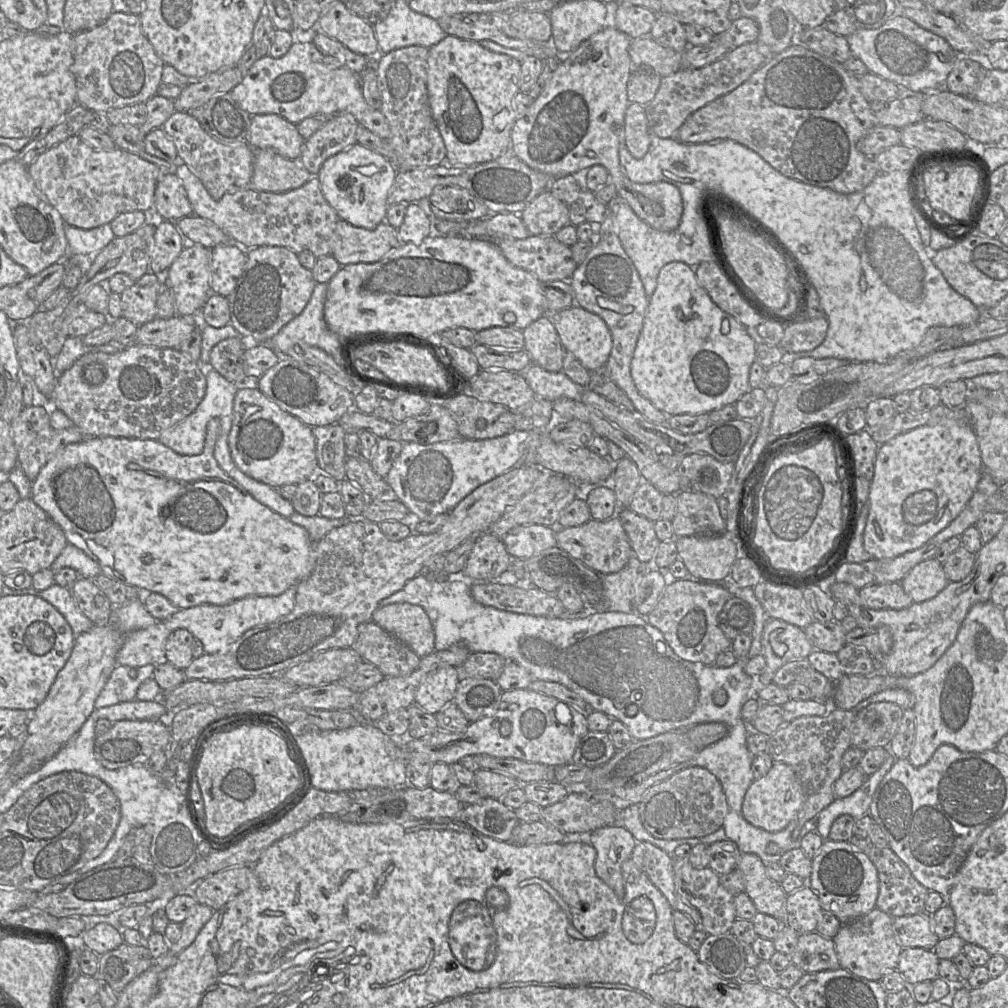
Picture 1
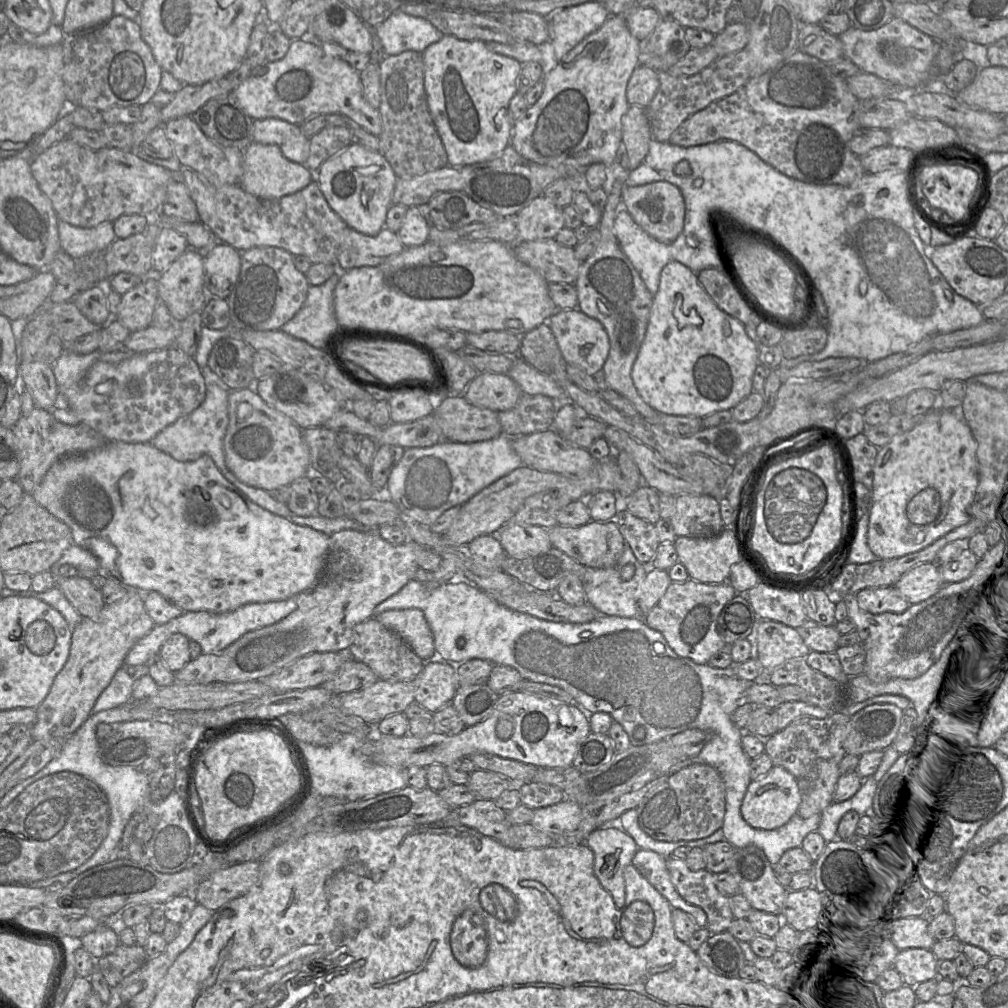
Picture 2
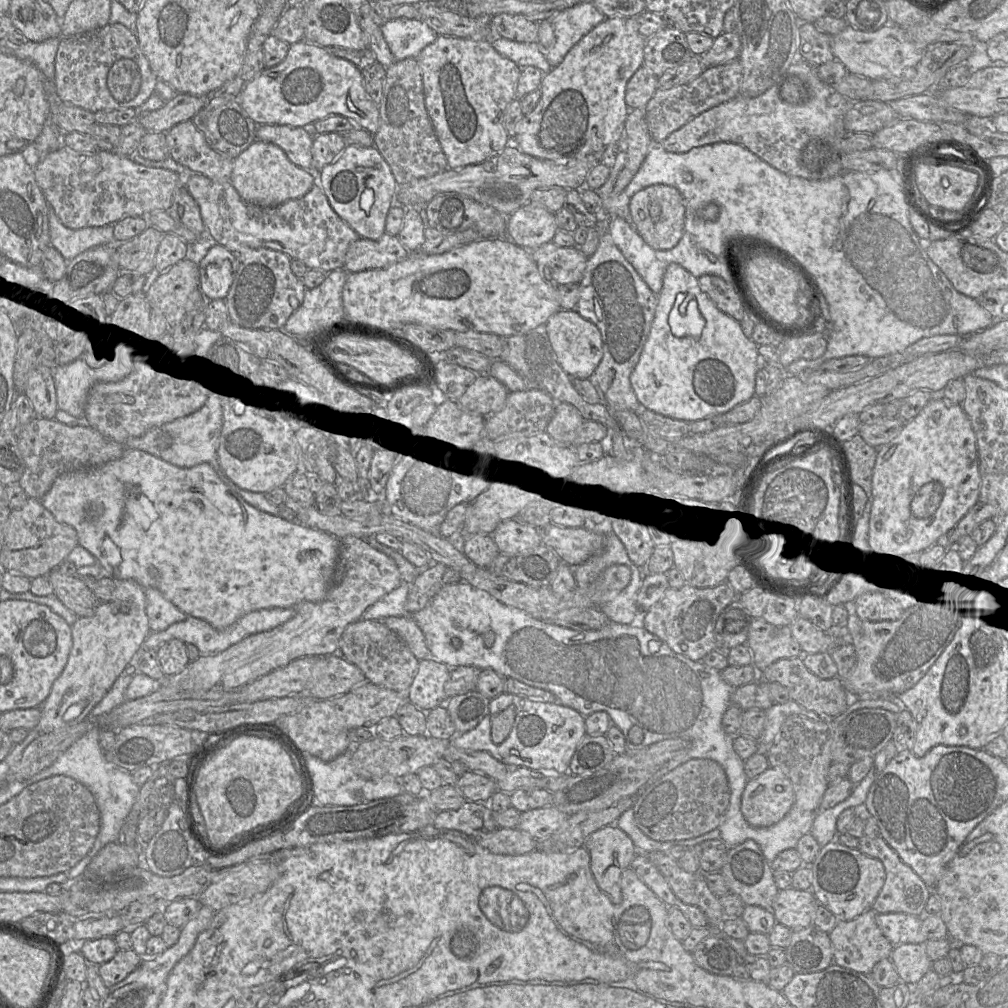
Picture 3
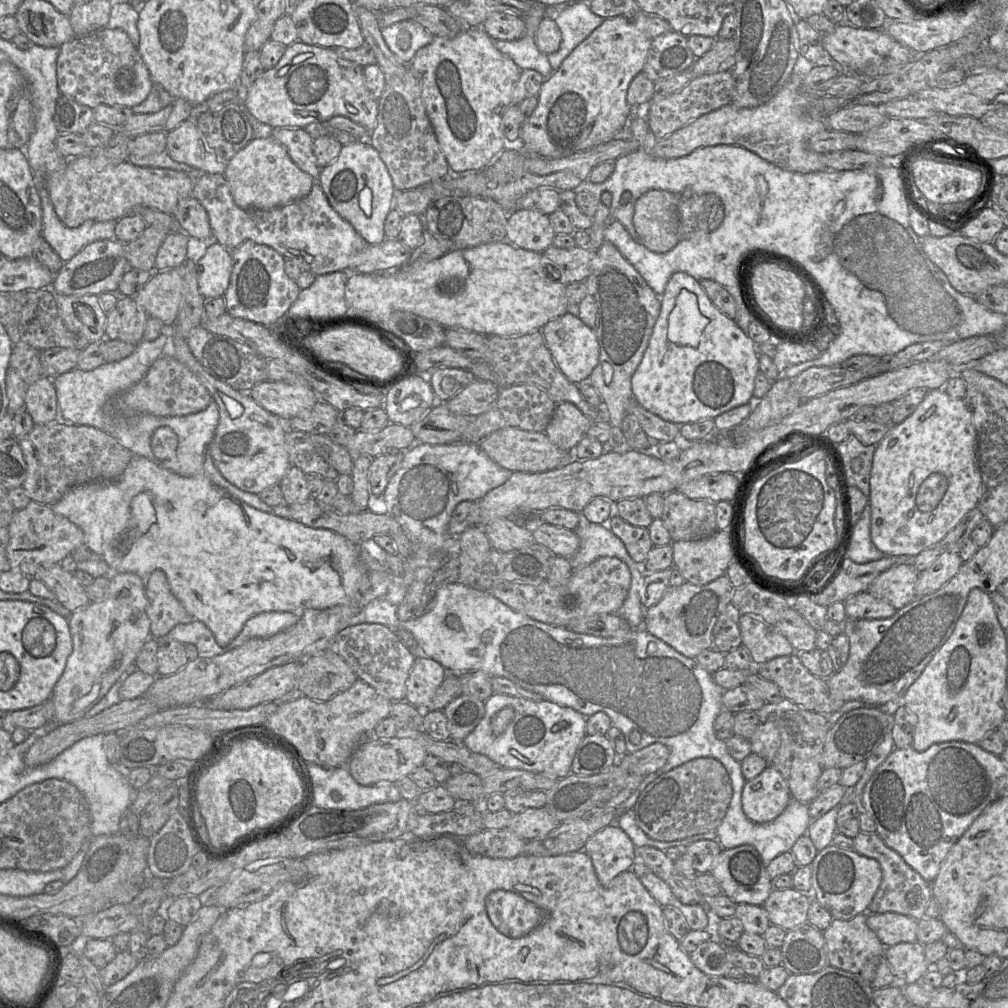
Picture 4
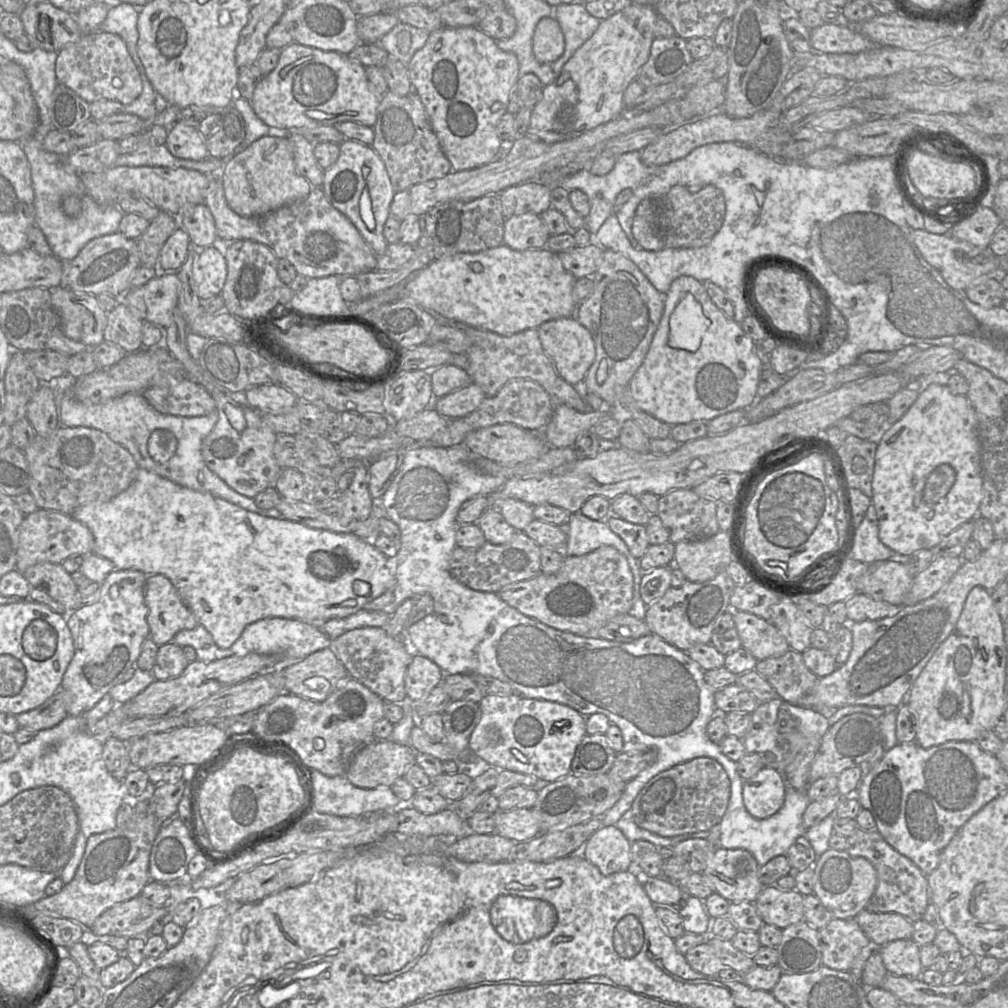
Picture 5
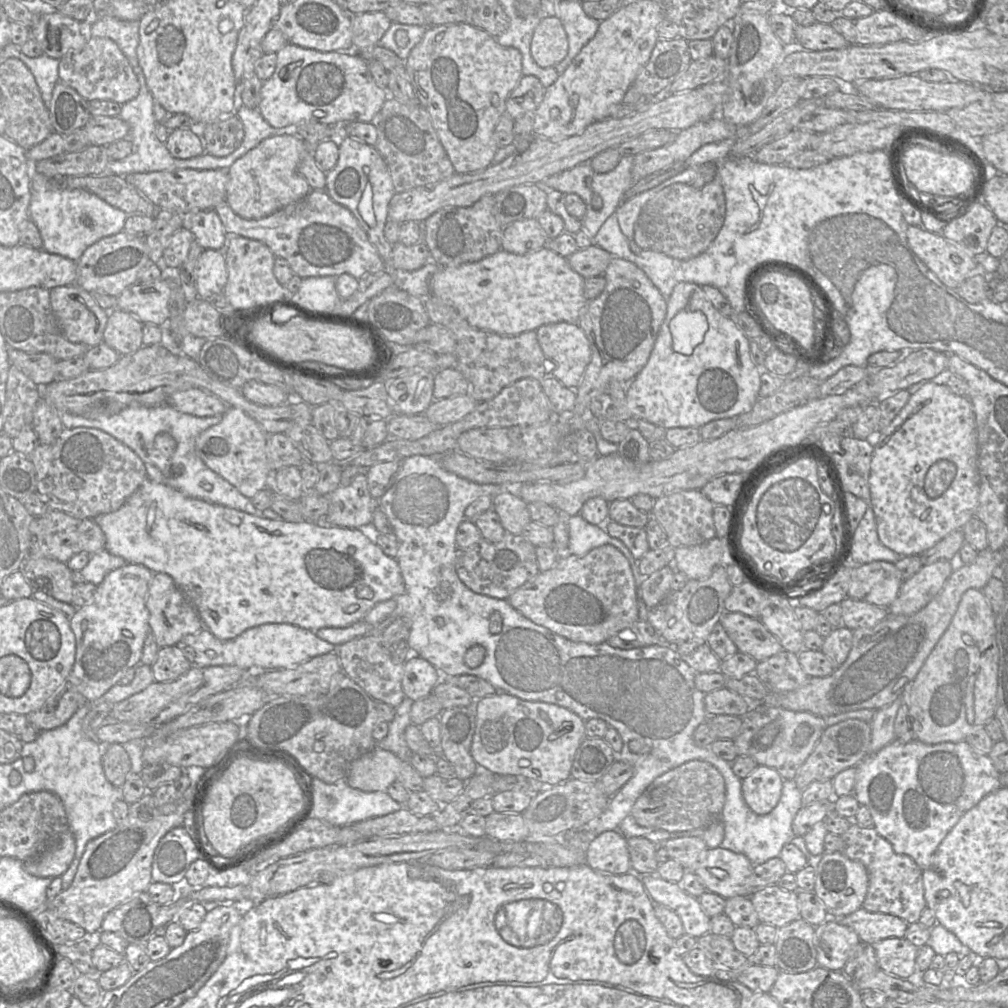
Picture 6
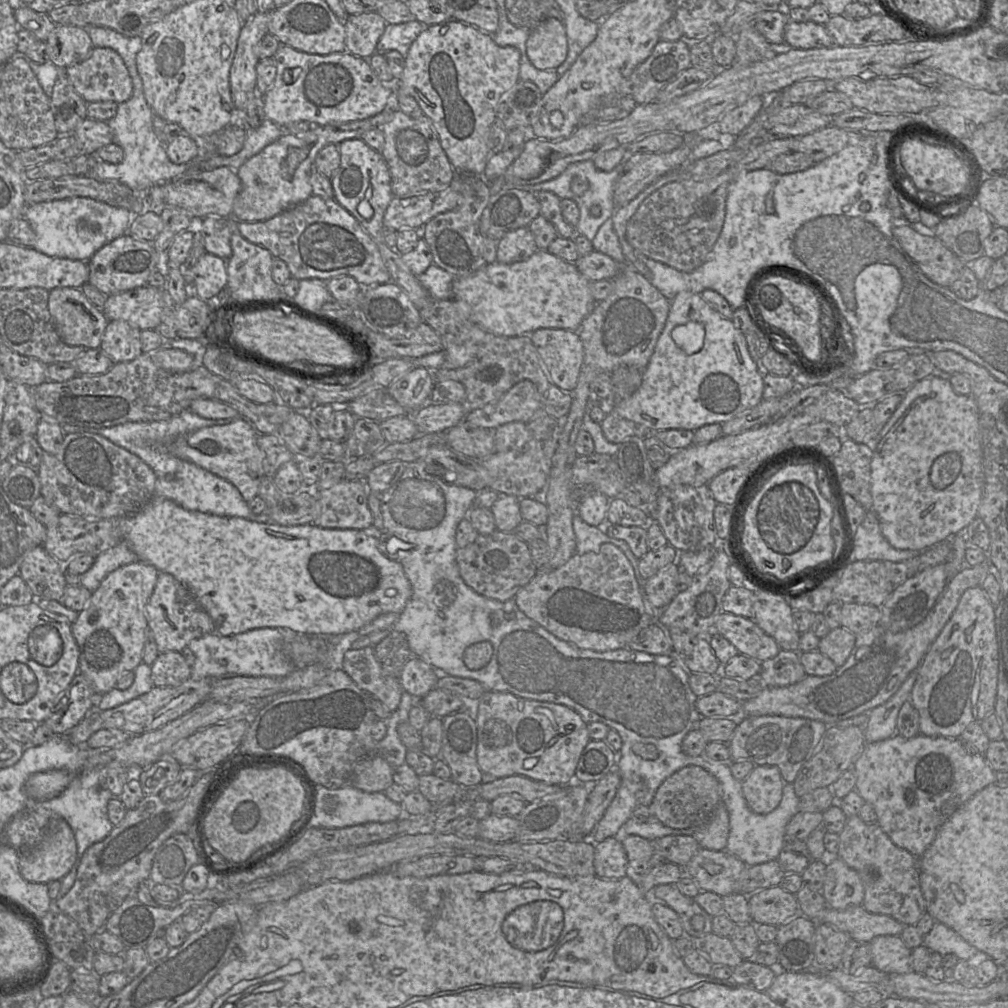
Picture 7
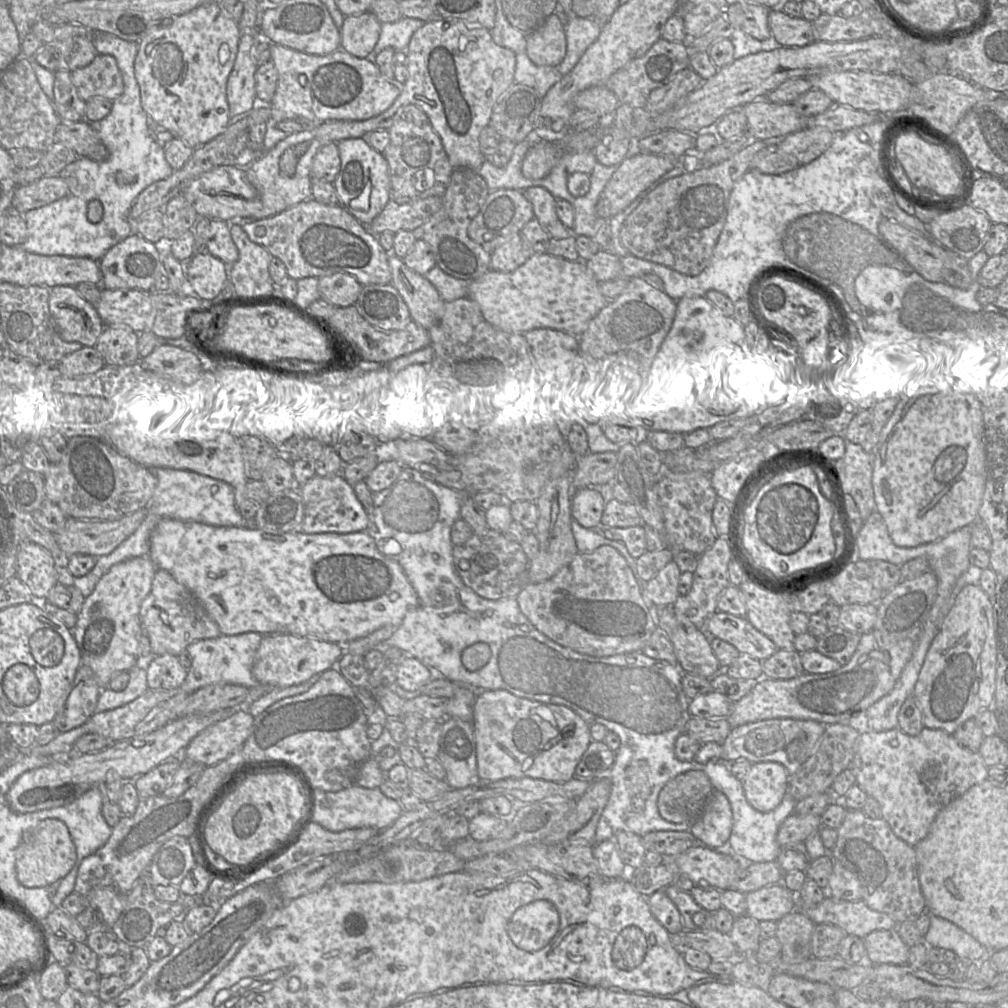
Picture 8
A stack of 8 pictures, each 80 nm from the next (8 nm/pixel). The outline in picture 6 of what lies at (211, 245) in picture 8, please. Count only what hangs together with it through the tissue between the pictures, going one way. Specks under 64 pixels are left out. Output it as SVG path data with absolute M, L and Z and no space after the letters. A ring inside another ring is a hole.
M214 209L191 212L182 216L183 227L192 232L194 240L203 249L224 250L228 235Z

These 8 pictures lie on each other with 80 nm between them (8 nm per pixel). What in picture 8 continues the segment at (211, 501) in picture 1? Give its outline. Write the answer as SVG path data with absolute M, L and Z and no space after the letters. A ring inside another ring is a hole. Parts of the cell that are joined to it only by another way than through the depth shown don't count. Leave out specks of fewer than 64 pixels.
M163 517L151 534L148 556L157 569L169 572L178 583L192 592L210 618L216 622L222 635L237 635L246 632L258 632L262 635L290 633L343 644L365 637L383 626L398 627L406 613L419 605L418 596L407 579L403 568L397 561L381 554L377 549L374 538L366 532L307 534L300 530L295 530L283 534L269 534L258 528L212 526L200 522Z

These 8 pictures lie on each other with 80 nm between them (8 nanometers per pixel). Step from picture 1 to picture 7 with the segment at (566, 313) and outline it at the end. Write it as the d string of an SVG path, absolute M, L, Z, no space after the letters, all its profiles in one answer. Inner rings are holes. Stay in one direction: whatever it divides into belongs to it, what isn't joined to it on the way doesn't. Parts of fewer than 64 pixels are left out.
M540 328L532 332L530 338L548 370L551 381L571 394L584 364L583 344L578 332Z

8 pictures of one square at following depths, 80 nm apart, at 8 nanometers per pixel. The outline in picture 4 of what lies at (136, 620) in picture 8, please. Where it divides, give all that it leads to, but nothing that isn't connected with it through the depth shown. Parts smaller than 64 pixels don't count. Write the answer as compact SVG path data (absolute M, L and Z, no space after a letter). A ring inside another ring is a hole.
M110 573L102 600L71 613L68 624L73 650L50 697L54 705L53 724L65 725L84 718L114 683L122 680L126 668L135 663L142 646L152 637L145 580L136 573Z

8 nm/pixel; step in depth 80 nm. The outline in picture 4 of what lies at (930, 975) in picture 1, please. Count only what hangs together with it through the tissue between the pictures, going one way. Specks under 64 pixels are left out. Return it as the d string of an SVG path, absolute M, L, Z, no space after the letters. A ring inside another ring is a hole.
M902 942L886 947L887 959L899 984L912 984L921 981L923 975L931 968L924 953L922 943Z

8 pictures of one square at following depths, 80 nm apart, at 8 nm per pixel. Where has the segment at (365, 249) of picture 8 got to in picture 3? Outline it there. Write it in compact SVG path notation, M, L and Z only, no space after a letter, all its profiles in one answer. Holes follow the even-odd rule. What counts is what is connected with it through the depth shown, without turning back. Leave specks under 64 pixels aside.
M200 173L193 174L187 182L187 190L200 208L201 218L211 236L218 244L231 252L241 248L270 248L297 258L309 269L331 272L343 269L349 246L360 236L332 209L321 187L314 184L304 196L288 200L277 206L260 206L244 201L230 181L215 181Z

